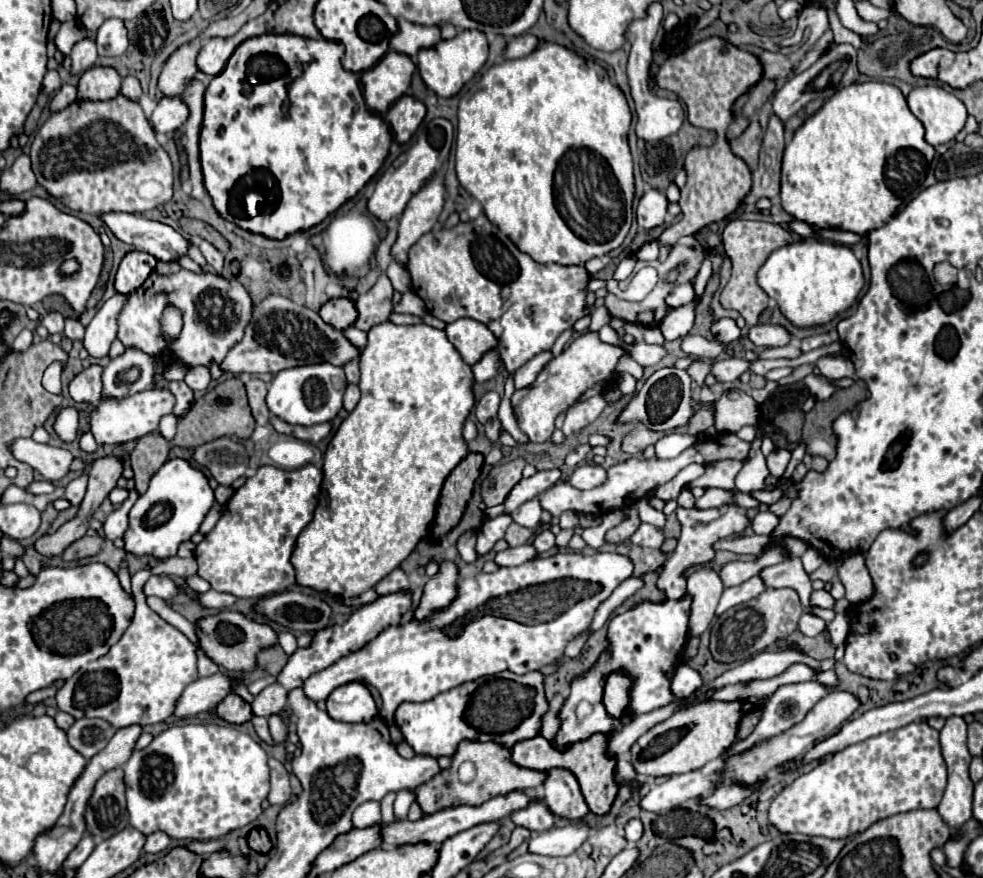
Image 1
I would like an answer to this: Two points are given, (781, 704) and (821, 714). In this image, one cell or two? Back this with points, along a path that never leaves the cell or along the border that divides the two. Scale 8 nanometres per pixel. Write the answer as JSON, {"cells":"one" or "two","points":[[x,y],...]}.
{"cells":"two","points":[[781,733],[792,728],[792,725],[803,721],[804,717],[813,709],[813,706],[821,698],[824,698],[829,692],[834,690]]}

